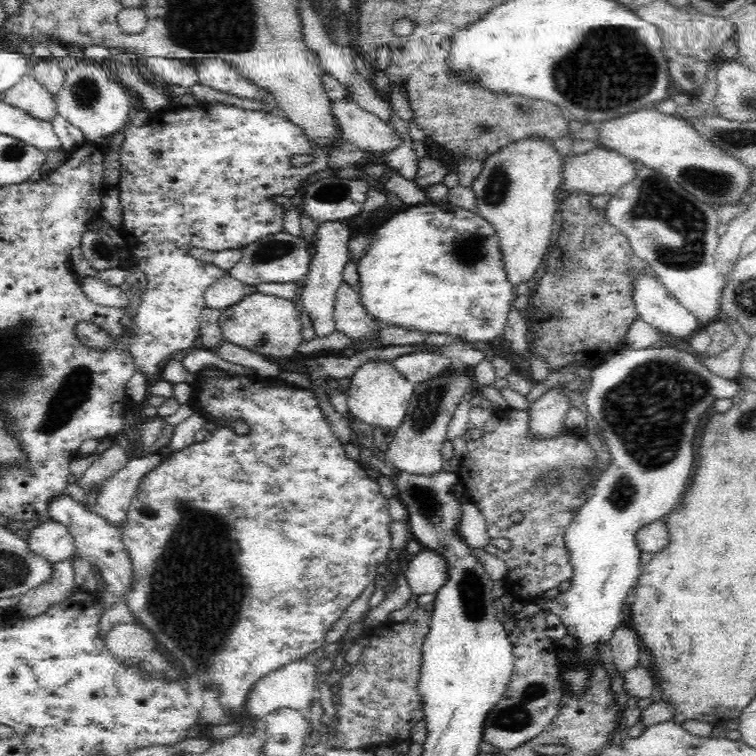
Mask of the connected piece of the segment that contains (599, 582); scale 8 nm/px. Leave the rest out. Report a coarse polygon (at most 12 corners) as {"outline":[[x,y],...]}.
{"outline":[[622,348],[584,394],[612,462],[566,528],[572,586],[534,600],[598,660],[736,380]]}

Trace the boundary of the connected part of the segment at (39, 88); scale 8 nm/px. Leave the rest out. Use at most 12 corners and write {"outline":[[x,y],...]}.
{"outline":[[30,74],[2,100],[38,120],[57,114],[53,95]]}

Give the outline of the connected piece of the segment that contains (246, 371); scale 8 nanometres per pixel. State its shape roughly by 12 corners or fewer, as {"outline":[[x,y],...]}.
{"outline":[[193,349],[183,358],[188,372],[216,366],[234,375],[256,375],[222,359],[215,350]]}

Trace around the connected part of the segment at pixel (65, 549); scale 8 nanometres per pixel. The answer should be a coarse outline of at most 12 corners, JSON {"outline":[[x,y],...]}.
{"outline":[[44,516],[28,530],[30,550],[50,564],[77,552],[66,526]]}

